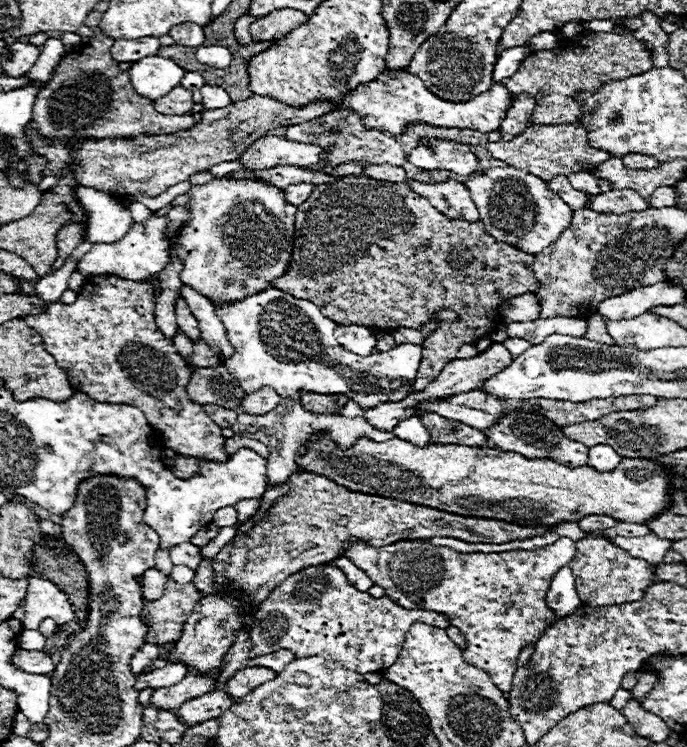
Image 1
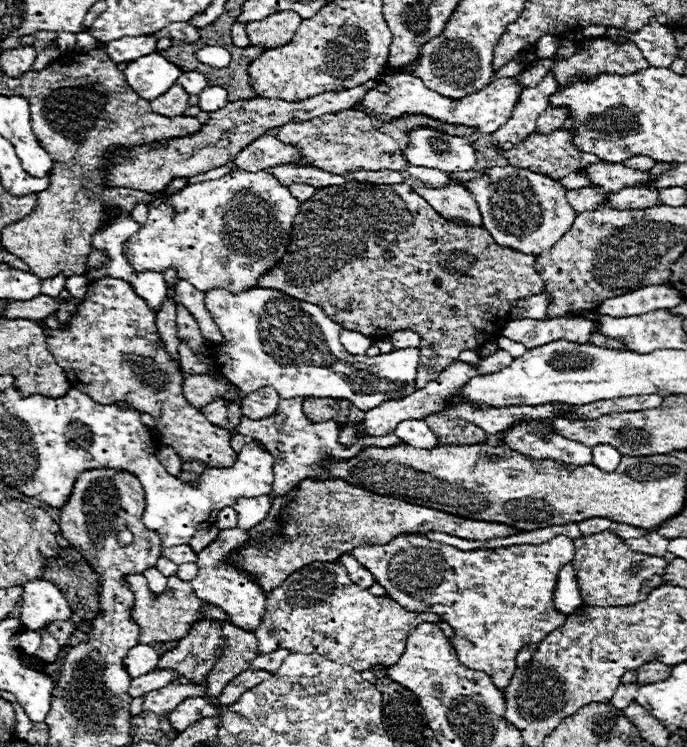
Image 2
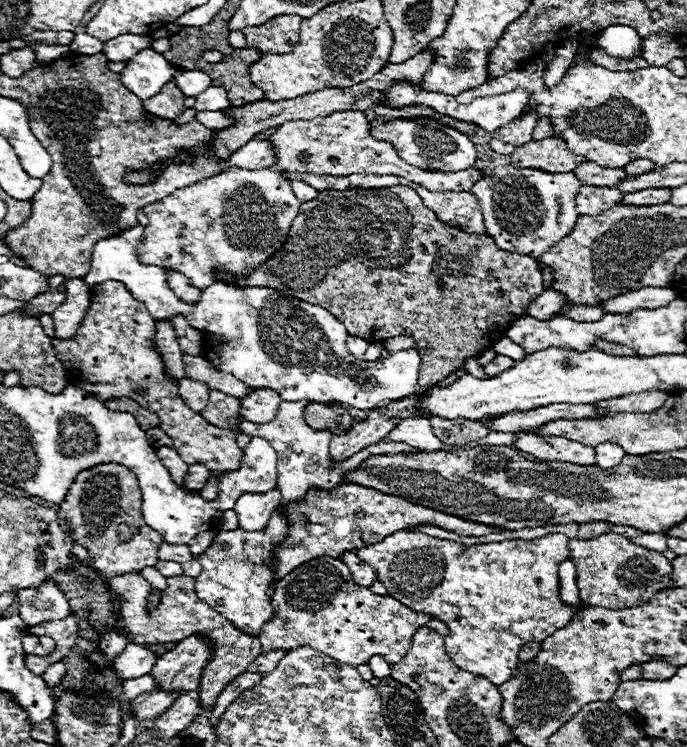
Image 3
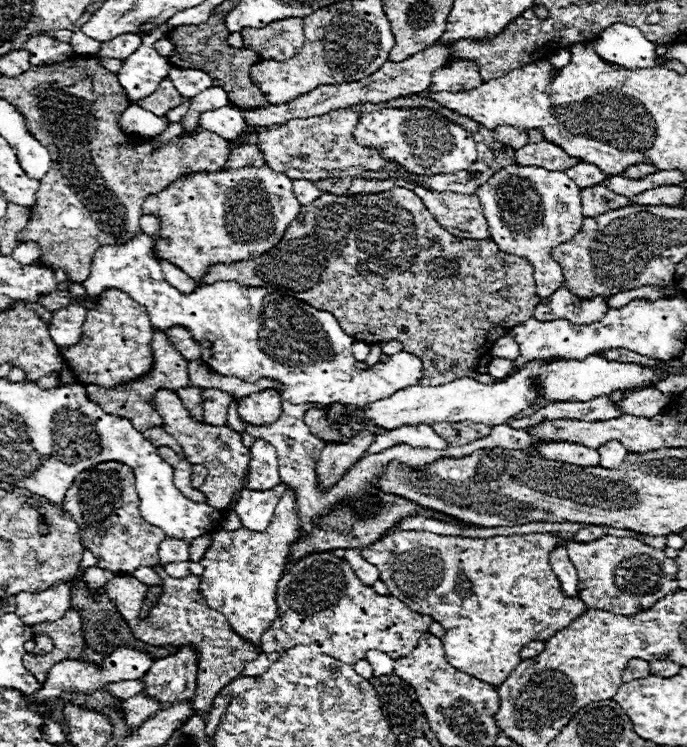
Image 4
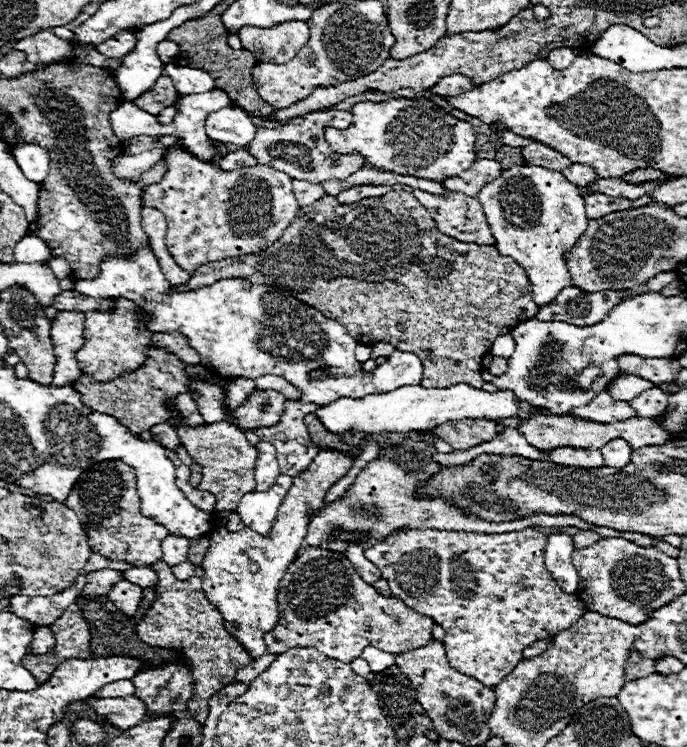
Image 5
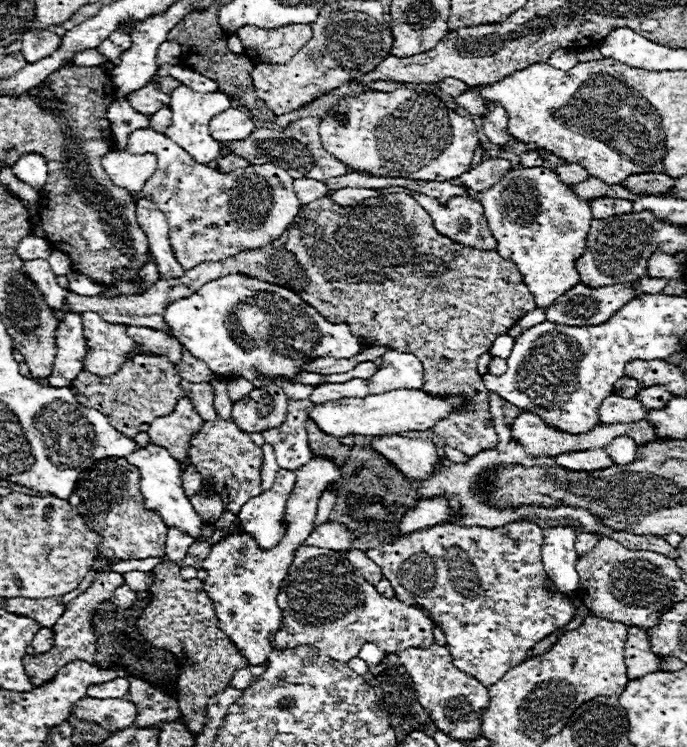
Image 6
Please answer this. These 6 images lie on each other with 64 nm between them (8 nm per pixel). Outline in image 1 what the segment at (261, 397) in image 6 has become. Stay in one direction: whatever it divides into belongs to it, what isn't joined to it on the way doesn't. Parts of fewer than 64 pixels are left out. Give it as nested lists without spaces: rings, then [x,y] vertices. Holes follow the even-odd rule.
[[[264,388],[252,394],[246,394],[242,402],[242,410],[248,410],[252,414],[266,414],[268,410],[274,410],[278,402],[280,402],[280,396],[272,388]]]

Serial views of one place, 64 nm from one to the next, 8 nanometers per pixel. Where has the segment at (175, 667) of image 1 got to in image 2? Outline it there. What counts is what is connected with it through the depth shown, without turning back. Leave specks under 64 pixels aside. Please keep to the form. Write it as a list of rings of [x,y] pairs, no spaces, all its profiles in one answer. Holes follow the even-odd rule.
[[[152,670],[152,672],[142,674],[142,676],[132,680],[130,692],[136,698],[136,696],[142,696],[146,692],[164,688],[164,686],[168,686],[172,682],[178,682],[178,680],[180,680],[180,674],[176,670]]]

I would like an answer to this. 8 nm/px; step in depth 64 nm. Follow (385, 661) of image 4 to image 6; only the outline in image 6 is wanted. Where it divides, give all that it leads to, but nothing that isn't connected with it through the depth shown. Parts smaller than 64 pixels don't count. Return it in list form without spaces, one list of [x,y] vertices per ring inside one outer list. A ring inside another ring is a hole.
[[[364,644],[362,646],[362,650],[360,650],[360,654],[358,654],[358,658],[362,658],[370,668],[372,666],[378,666],[382,660],[384,660],[384,656],[386,656],[386,652],[382,652],[378,646],[374,646],[374,644]]]

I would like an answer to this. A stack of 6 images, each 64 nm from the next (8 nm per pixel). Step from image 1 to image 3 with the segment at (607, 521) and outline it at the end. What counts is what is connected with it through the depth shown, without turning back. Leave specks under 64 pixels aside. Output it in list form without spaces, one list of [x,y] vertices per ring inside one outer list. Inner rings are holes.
[[[586,522],[586,524],[580,524],[580,532],[578,532],[578,538],[596,538],[600,534],[608,532],[608,522]]]

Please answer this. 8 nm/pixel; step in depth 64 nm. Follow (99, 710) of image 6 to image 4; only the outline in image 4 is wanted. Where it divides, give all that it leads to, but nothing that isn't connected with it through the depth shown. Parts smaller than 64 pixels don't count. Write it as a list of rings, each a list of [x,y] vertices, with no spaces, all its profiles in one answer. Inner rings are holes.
[[[136,694],[136,696],[128,698],[128,700],[124,700],[120,706],[122,706],[122,712],[124,712],[126,724],[132,726],[132,728],[142,726],[150,716],[158,714],[164,708],[160,700],[150,698],[146,694]]]

